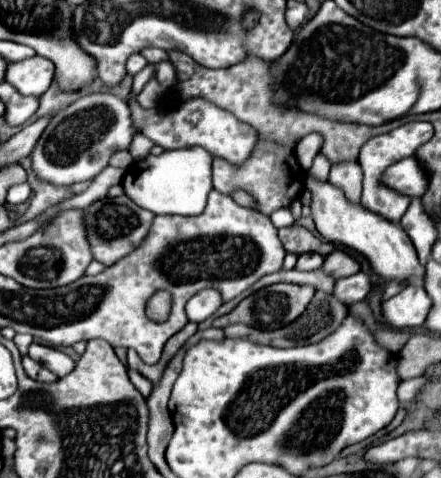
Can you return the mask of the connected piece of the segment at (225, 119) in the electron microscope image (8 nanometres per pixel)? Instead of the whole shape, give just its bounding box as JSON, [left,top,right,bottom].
[128,92,257,164]

